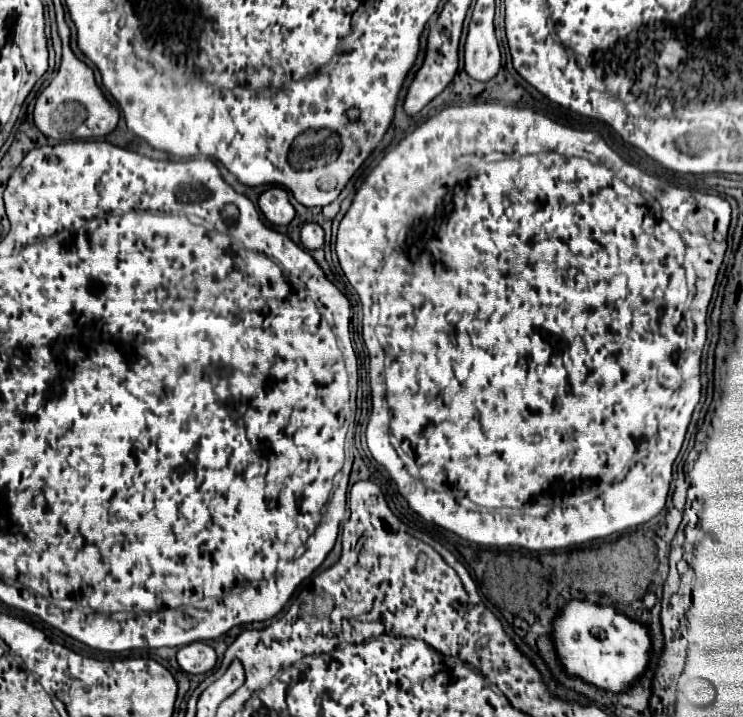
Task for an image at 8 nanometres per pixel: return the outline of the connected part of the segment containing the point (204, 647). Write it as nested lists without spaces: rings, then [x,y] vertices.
[[[191,643],[187,647],[181,647],[176,659],[181,670],[192,675],[205,674],[217,663],[217,655],[207,643]]]

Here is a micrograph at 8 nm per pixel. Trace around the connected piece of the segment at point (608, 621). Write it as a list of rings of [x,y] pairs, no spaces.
[[[569,601],[553,621],[553,643],[561,665],[569,675],[581,677],[605,691],[625,691],[647,669],[651,639],[643,623],[635,623],[615,607],[599,607],[589,601]]]

